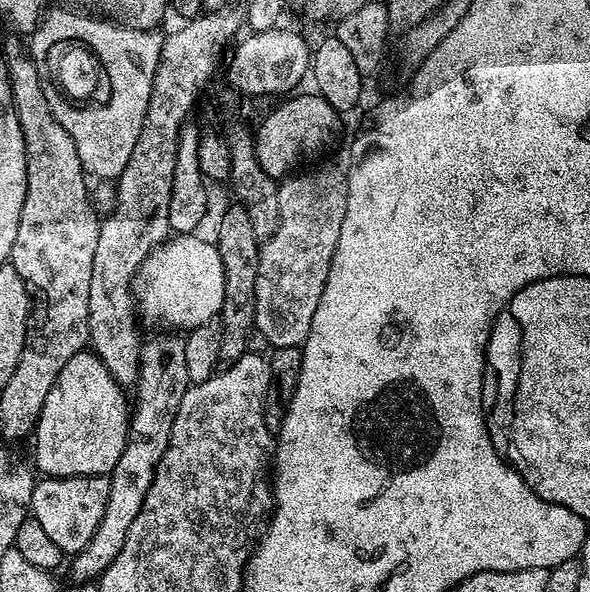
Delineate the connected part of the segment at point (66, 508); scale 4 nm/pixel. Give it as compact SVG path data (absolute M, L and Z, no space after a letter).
M79 475L69 479L44 477L33 486L31 518L42 525L42 530L52 538L54 545L58 545L58 549L64 551L65 556L76 555L90 545L90 537L94 537L106 513L106 501L110 497L108 480L107 475Z

